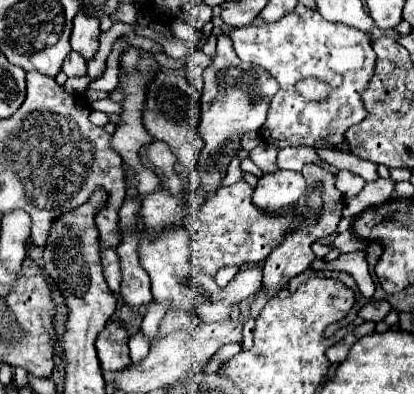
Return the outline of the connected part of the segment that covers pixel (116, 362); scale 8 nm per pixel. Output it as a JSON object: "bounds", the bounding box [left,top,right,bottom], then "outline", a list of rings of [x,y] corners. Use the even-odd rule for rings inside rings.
{"bounds":[96,321,130,371],"outline":[[[116,321],[104,327],[104,331],[96,339],[96,351],[100,359],[102,371],[122,371],[130,367],[128,353],[128,331]]]}

